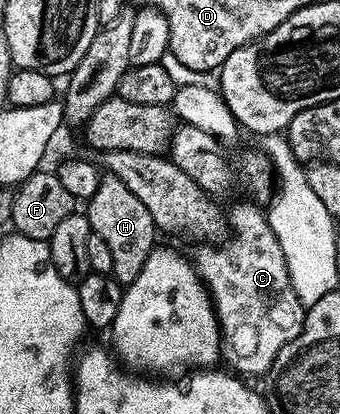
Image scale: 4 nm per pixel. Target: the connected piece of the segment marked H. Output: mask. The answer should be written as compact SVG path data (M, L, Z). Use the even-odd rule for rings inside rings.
M111 175L101 176L98 191L86 202L86 212L90 219L92 232L108 244L114 259L111 275L118 279L122 286L128 286L138 279L142 267L146 267L146 259L150 259L153 249L157 248L158 230L154 219L150 219L150 211L142 204L142 199L122 183L122 179Z

